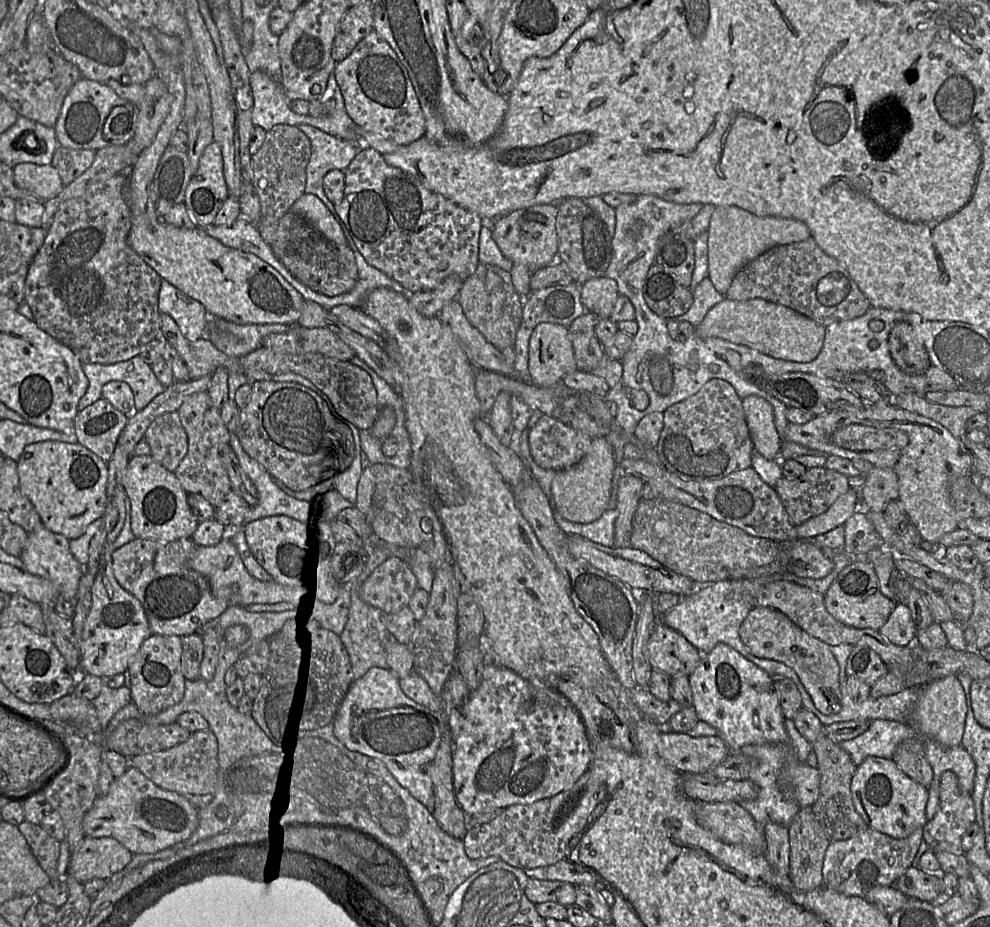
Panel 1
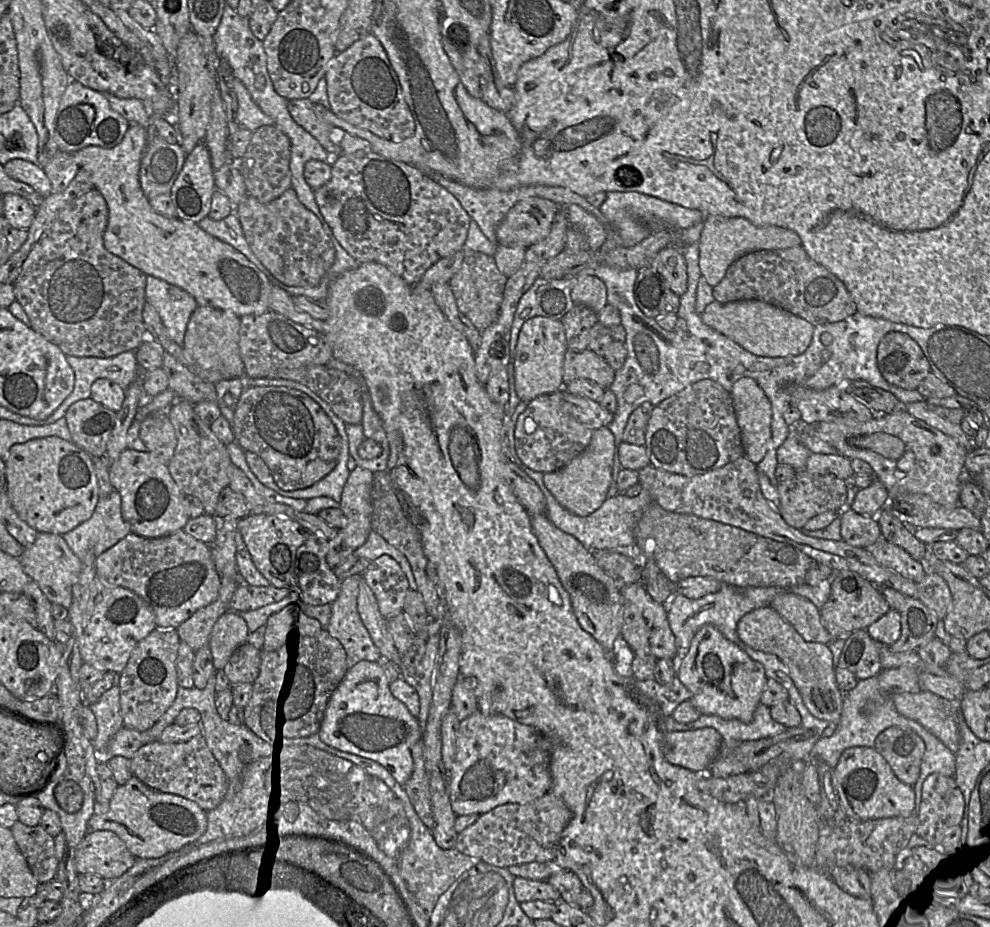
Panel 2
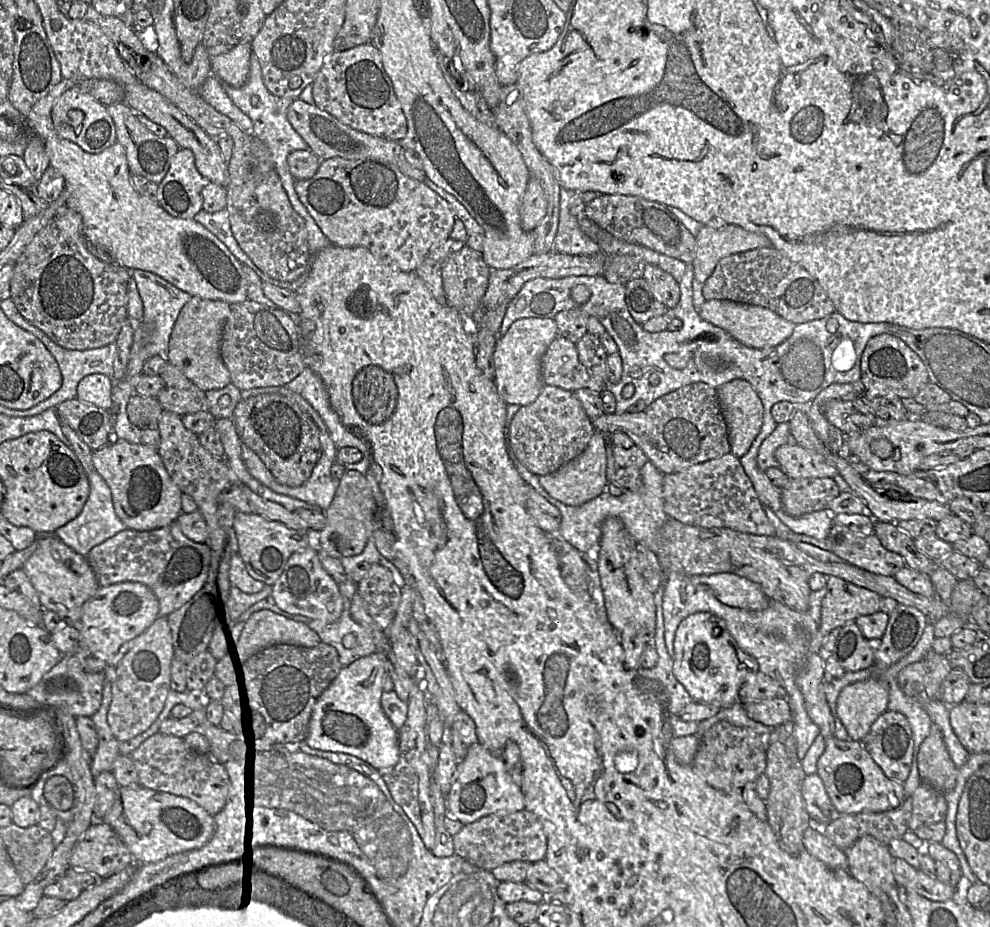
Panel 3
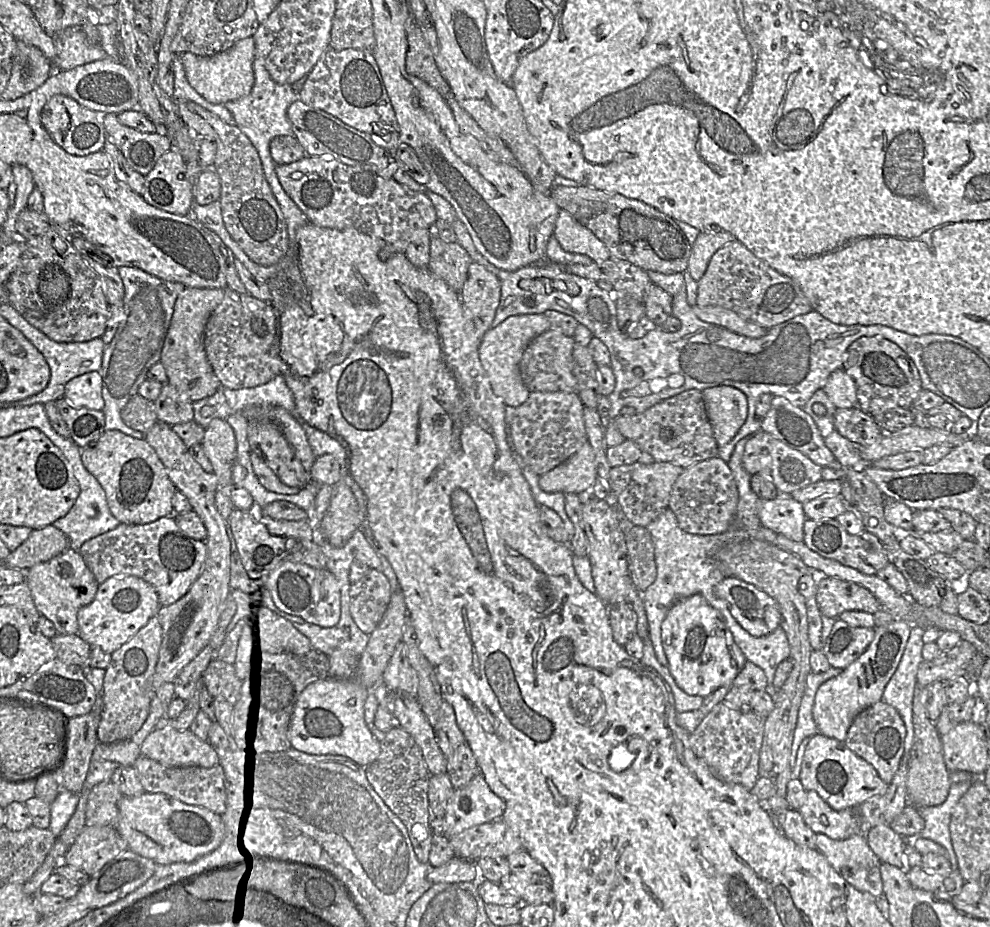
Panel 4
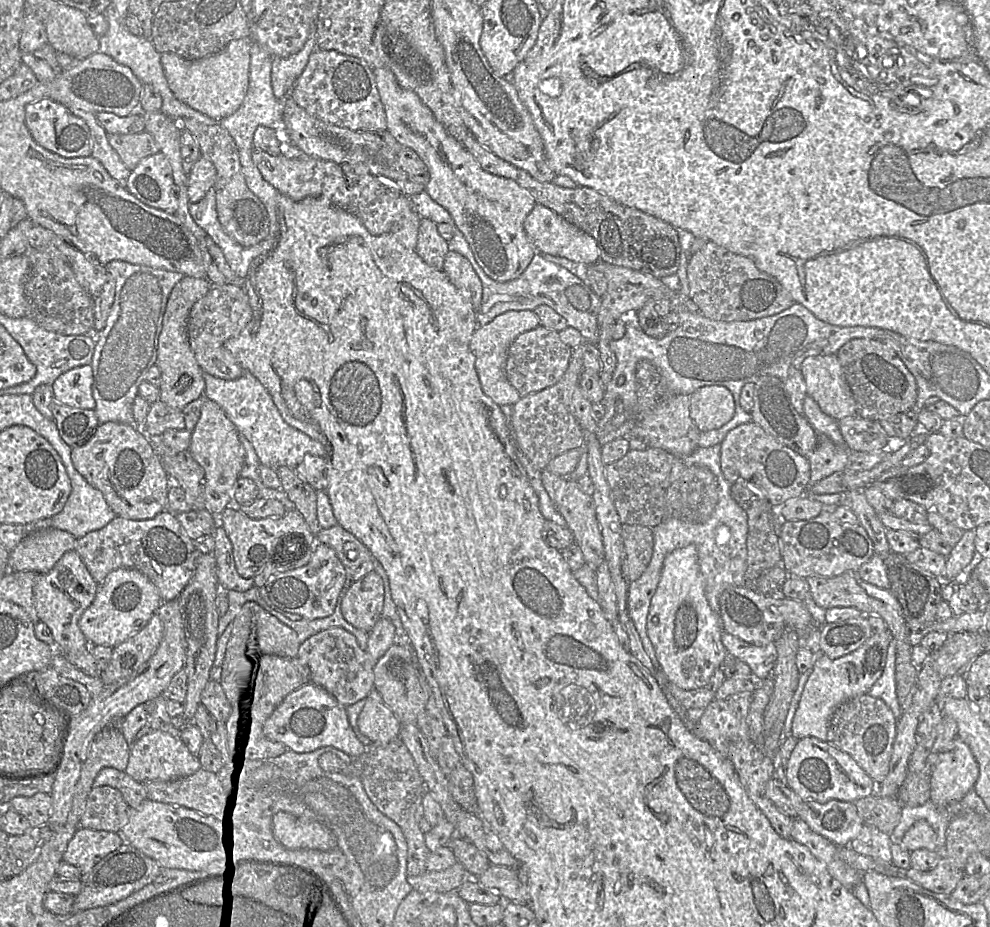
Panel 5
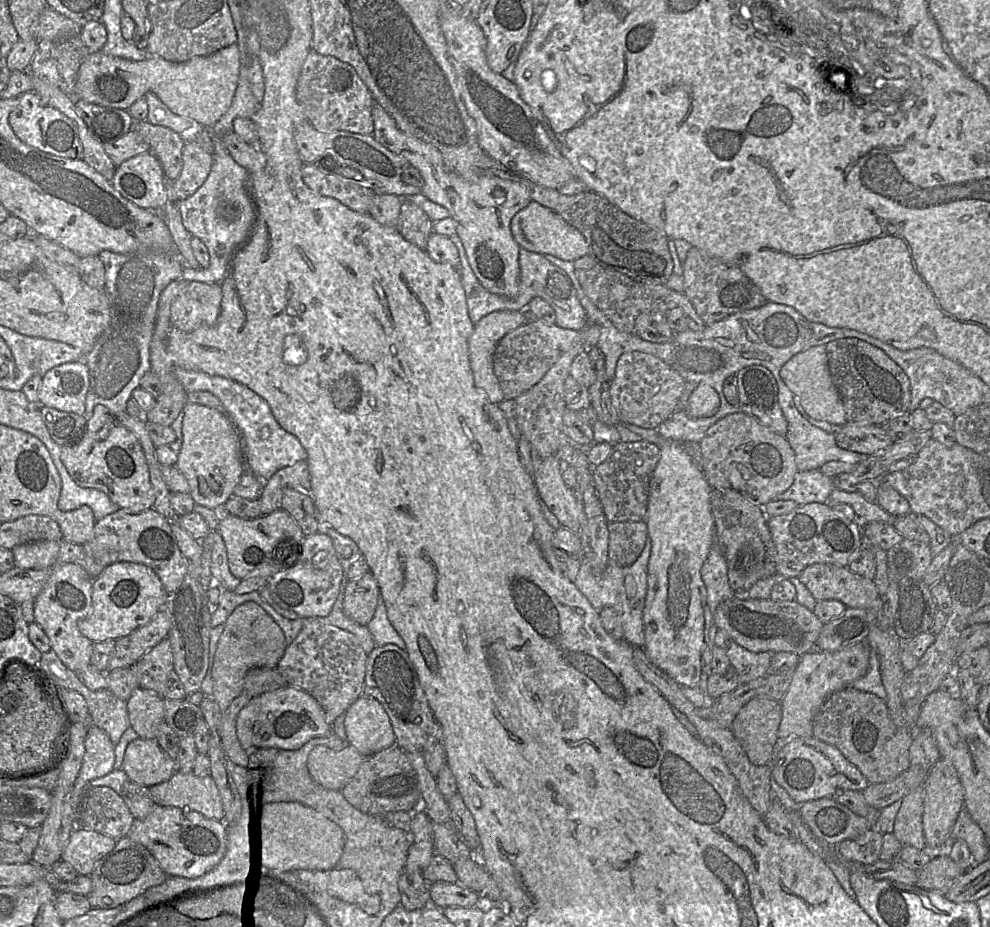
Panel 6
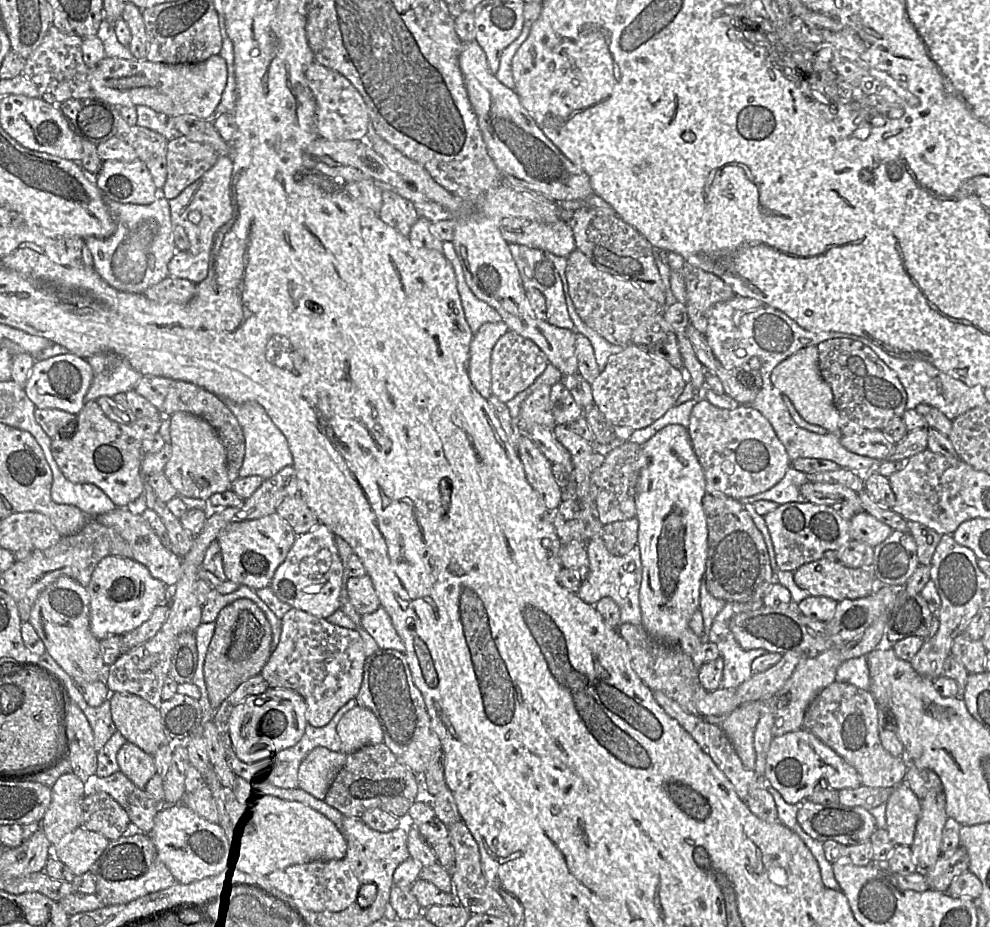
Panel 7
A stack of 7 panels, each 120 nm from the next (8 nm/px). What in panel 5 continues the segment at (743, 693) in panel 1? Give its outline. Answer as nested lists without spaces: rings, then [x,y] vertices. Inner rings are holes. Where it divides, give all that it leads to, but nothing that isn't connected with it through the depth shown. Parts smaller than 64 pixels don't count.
[[[690,544],[676,549],[664,559],[647,616],[647,635],[660,668],[671,683],[684,690],[707,686],[727,654],[721,640],[721,619],[711,608],[705,588],[696,546]]]

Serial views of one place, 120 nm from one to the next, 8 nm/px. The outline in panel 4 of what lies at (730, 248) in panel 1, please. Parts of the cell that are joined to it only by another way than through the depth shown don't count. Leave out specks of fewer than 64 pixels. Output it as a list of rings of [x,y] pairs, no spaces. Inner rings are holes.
[[[727,231],[700,232],[692,244],[688,261],[687,270],[691,277],[695,281],[699,281],[707,270],[715,252],[734,239],[736,238]]]

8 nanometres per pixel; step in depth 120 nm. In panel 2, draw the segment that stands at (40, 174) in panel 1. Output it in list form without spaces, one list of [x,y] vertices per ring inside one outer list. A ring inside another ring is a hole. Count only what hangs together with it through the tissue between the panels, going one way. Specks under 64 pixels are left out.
[[[12,159],[4,165],[5,172],[13,179],[26,183],[42,196],[51,194],[51,183],[44,168],[23,159]]]

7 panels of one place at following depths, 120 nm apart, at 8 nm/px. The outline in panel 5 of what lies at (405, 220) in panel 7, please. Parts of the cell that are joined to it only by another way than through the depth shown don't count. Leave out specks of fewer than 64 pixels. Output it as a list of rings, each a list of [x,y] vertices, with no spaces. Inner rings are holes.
[[[421,218],[415,251],[422,260],[437,270],[443,270],[444,258],[449,250],[449,241],[439,234],[437,224]]]

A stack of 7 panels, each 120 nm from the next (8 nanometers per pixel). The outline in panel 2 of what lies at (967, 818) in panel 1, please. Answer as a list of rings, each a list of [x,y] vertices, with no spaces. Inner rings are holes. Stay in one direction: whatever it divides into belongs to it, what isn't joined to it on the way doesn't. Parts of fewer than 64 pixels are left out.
[[[939,773],[931,774],[923,783],[921,803],[918,813],[916,834],[931,844],[940,844],[945,831],[950,827],[960,826],[965,815],[964,795],[957,786],[954,777]]]

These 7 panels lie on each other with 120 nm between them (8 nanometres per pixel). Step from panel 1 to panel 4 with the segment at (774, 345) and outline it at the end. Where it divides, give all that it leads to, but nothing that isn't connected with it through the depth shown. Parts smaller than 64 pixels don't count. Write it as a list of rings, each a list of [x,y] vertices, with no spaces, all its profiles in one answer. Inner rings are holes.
[[[695,305],[692,309],[700,320],[726,328],[748,338],[761,338],[767,333],[766,328],[720,306],[701,307]]]

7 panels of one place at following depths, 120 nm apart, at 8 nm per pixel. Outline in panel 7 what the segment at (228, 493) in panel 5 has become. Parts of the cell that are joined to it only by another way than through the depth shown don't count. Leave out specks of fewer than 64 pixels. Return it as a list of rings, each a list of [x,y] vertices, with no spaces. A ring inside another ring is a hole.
[[[176,412],[169,419],[172,453],[163,473],[178,494],[208,500],[215,493],[230,490],[226,450],[216,430],[202,418],[186,412]]]

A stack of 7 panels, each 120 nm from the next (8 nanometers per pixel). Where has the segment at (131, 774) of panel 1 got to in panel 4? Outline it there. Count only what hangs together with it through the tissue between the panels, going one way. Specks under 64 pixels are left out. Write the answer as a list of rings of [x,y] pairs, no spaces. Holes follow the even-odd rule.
[[[161,793],[122,796],[118,801],[114,827],[126,841],[128,849],[151,859],[156,865],[192,862],[216,849],[224,837],[221,815]]]

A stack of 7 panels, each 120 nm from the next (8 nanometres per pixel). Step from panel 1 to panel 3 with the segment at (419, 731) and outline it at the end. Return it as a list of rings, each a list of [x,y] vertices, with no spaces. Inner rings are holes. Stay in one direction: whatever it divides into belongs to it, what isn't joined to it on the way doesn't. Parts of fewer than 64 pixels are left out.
[[[375,652],[342,667],[337,677],[317,699],[310,718],[306,744],[317,750],[345,753],[357,757],[380,772],[393,768],[399,760],[398,729],[394,727],[381,707],[382,683],[388,673],[387,657]]]

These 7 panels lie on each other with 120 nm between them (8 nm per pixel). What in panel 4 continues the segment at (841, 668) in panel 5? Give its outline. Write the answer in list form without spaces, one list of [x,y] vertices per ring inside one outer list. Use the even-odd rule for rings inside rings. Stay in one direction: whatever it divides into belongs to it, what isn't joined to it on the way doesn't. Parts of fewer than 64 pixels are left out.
[[[900,619],[875,627],[873,641],[864,653],[839,675],[819,687],[813,705],[813,718],[819,734],[844,742],[856,716],[882,701],[885,687],[901,661],[911,629],[908,622]]]

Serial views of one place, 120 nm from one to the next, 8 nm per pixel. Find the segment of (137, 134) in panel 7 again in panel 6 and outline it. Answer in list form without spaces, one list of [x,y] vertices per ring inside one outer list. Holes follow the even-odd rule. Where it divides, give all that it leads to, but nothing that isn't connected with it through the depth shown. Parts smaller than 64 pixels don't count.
[[[135,121],[133,131],[147,140],[149,152],[160,161],[164,176],[172,181],[177,179],[183,168],[183,147],[188,140],[167,127],[147,121]]]

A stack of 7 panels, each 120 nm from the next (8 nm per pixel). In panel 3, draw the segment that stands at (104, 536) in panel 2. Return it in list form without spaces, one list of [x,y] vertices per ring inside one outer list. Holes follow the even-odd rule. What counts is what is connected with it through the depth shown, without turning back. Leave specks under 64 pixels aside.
[[[85,471],[90,492],[81,513],[55,531],[55,535],[76,553],[86,557],[90,550],[113,537],[117,533],[128,529],[115,513],[111,491],[96,471]]]

